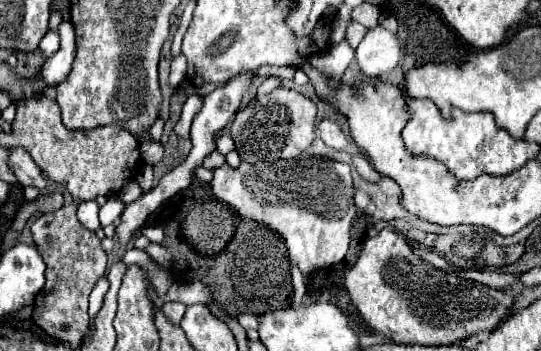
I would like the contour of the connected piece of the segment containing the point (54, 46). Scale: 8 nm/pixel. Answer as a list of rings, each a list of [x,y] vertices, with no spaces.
[[[48,31],[46,33],[46,37],[40,41],[40,47],[38,47],[38,51],[40,51],[40,55],[42,55],[42,63],[46,63],[56,51],[58,51],[58,31]]]

